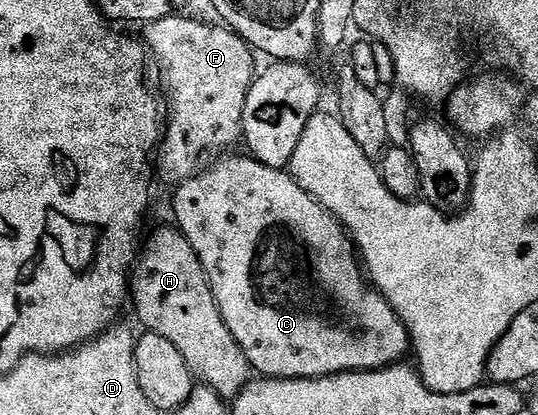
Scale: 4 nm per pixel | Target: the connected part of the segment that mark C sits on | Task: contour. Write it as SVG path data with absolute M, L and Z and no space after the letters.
M227 154L222 158L216 159L214 162L207 165L203 171L198 172L192 180L186 180L185 183L178 185L174 189L175 192L175 220L180 232L183 233L184 238L189 242L189 246L193 246L193 250L197 254L197 258L201 258L201 266L205 270L207 280L211 283L213 290L213 298L217 302L217 306L221 310L221 318L225 322L225 326L229 326L229 334L233 334L233 338L237 338L237 342L241 346L241 350L245 354L245 358L251 363L252 369L260 377L269 380L308 380L309 378L321 378L322 376L335 376L339 372L371 372L374 368L388 368L390 364L400 363L404 359L403 356L408 351L412 351L413 345L411 343L411 335L407 333L407 326L403 319L399 317L393 310L393 306L389 306L389 302L379 293L378 288L374 287L365 275L364 265L361 263L360 257L357 255L357 249L343 223L333 215L329 210L325 210L325 206L321 206L321 202L317 202L317 198L313 198L305 190L301 190L298 182L292 178L290 171L281 168L270 168L261 162L257 162L250 155L242 154L243 156L231 156L235 154Z

